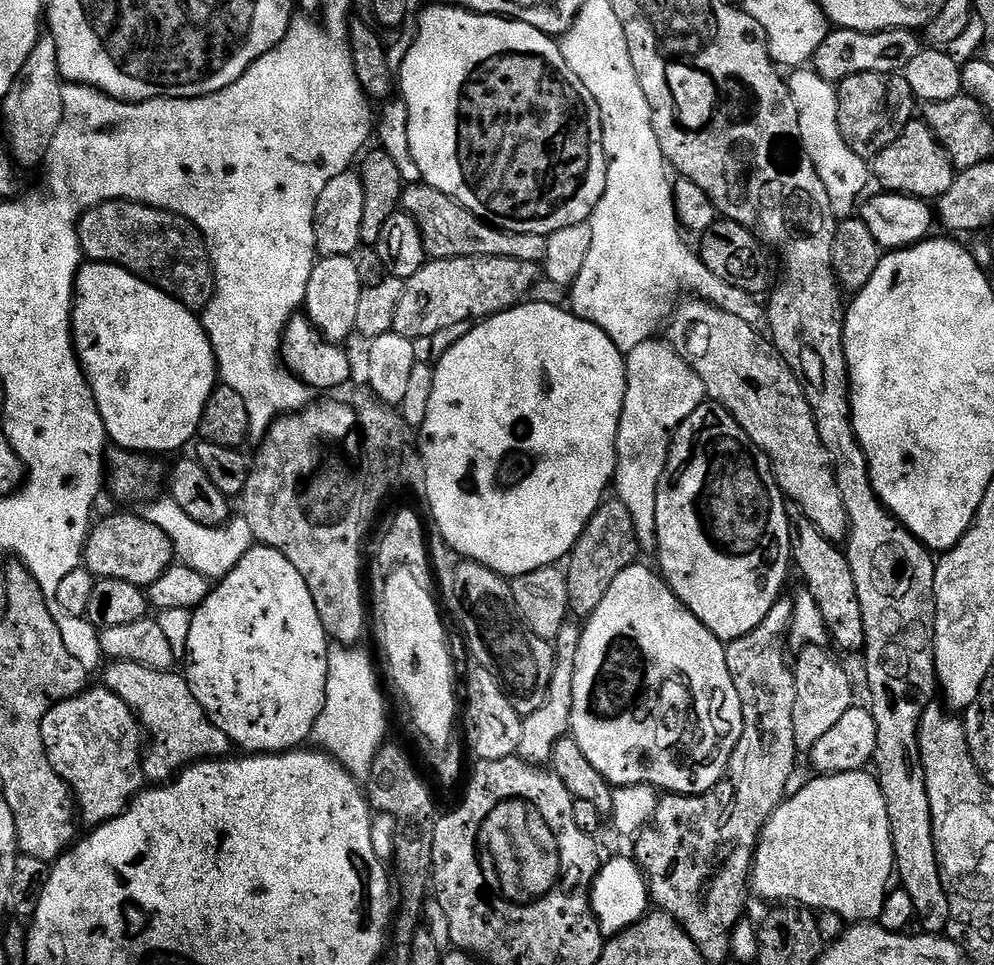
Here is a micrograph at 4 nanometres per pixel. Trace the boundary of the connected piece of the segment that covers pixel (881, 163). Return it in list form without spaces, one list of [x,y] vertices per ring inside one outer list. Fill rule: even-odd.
[[[913,118],[904,129],[878,155],[871,157],[870,172],[881,184],[883,191],[898,196],[913,196],[915,200],[935,201],[946,194],[954,179],[952,160],[934,133],[928,129],[923,119]]]

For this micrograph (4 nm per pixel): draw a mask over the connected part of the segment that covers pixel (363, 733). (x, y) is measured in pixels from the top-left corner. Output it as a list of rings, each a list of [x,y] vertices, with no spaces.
[[[336,646],[329,651],[326,702],[322,706],[322,714],[318,714],[318,722],[311,735],[311,739],[316,740],[317,749],[327,752],[350,775],[357,778],[367,777],[378,750],[386,743],[387,736],[384,735],[388,732],[388,712],[384,709],[384,696],[380,693],[380,684],[372,669],[372,660],[362,649],[360,646]]]

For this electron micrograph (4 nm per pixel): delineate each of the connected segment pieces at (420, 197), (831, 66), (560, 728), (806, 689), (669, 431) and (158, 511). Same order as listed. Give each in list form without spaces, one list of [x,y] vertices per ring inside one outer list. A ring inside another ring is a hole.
[[[415,182],[403,189],[398,204],[418,226],[424,243],[424,251],[433,260],[446,258],[514,258],[518,262],[534,262],[539,265],[546,254],[548,237],[538,234],[503,232],[493,224],[480,220],[470,210],[462,207],[457,200],[434,190],[434,186]]]
[[[836,28],[829,31],[825,40],[812,57],[811,67],[820,77],[829,82],[839,82],[854,74],[877,72],[878,74],[900,74],[905,66],[922,51],[922,40],[915,31],[906,28],[891,28],[885,32],[859,32]]]
[[[569,622],[562,626],[562,630],[554,641],[556,661],[554,672],[550,674],[550,686],[542,706],[534,710],[534,714],[523,717],[522,742],[518,742],[518,755],[521,760],[533,766],[544,766],[551,761],[554,748],[558,740],[569,735],[572,726],[572,707],[574,706],[574,666],[578,658],[581,625]]]
[[[805,646],[794,660],[796,693],[794,694],[794,742],[801,753],[811,753],[812,747],[839,722],[842,714],[854,706],[852,680],[848,672],[828,653],[824,646]]]
[[[648,339],[634,347],[626,356],[626,363],[626,398],[618,422],[614,496],[630,510],[641,549],[652,554],[658,534],[658,482],[662,470],[666,470],[672,435],[700,404],[705,403],[706,393],[702,378],[698,378],[696,371],[663,339]]]
[[[170,498],[160,499],[153,499],[145,507],[149,508],[143,509],[144,519],[154,522],[154,526],[158,526],[158,530],[162,530],[166,538],[170,538],[175,559],[179,563],[190,570],[198,570],[198,574],[207,576],[209,580],[219,581],[230,570],[234,570],[234,566],[238,566],[238,562],[242,562],[245,554],[254,547],[250,522],[232,518],[226,524],[219,524],[217,528],[202,526],[202,522],[194,522],[194,518],[190,518],[190,514],[186,514],[186,510],[178,506],[178,502]]]

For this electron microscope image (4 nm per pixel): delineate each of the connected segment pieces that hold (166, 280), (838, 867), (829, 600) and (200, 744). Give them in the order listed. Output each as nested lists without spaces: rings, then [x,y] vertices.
[[[103,200],[80,217],[76,233],[80,239],[81,253],[89,261],[122,266],[138,278],[150,282],[158,290],[170,294],[170,298],[182,302],[182,306],[187,308],[203,310],[211,302],[214,277],[212,263],[208,260],[208,249],[204,247],[204,239],[201,238],[200,231],[186,218],[154,206],[136,204],[133,200]]]
[[[871,771],[843,772],[833,776],[823,774],[815,777],[817,780],[809,782],[805,788],[800,788],[796,793],[789,795],[783,804],[780,804],[766,826],[760,832],[760,841],[756,843],[756,857],[752,859],[751,887],[764,900],[776,900],[772,902],[795,902],[809,910],[833,911],[840,915],[845,922],[876,922],[882,914],[882,906],[890,891],[888,883],[894,880],[896,859],[892,849],[892,835],[890,834],[890,818],[886,814],[886,798],[882,798],[880,783],[876,781]]]
[[[794,503],[788,504],[788,525],[792,564],[795,571],[796,568],[800,571],[805,582],[803,585],[822,610],[831,643],[836,643],[844,652],[863,653],[866,626],[862,622],[862,605],[858,603],[858,586],[854,586],[854,570],[850,570],[845,549],[827,540],[822,530],[818,530],[818,526],[814,526],[814,522],[810,522],[810,518],[806,518]]]
[[[113,660],[104,672],[103,687],[108,688],[126,706],[130,706],[147,736],[144,749],[144,779],[153,785],[167,784],[176,779],[189,764],[202,760],[218,760],[229,755],[234,745],[198,706],[198,698],[190,690],[187,679],[179,671],[159,672],[134,662]]]

